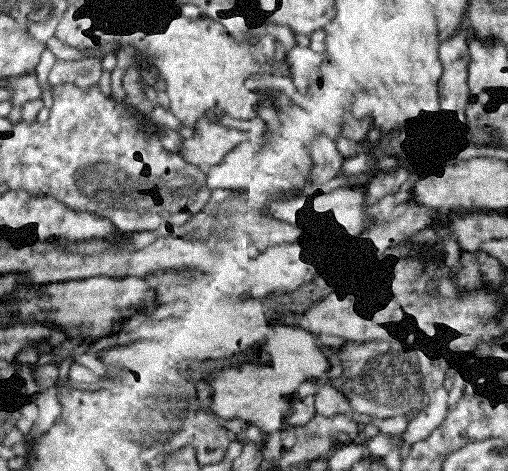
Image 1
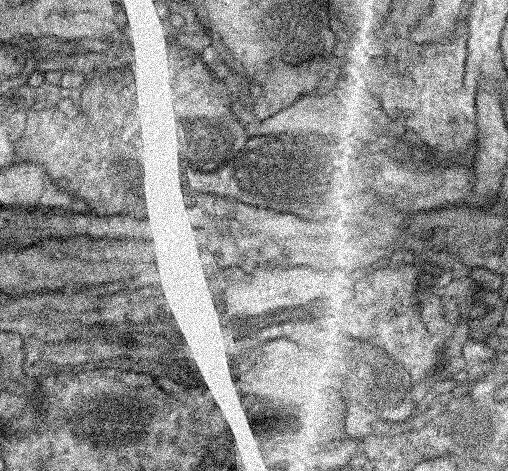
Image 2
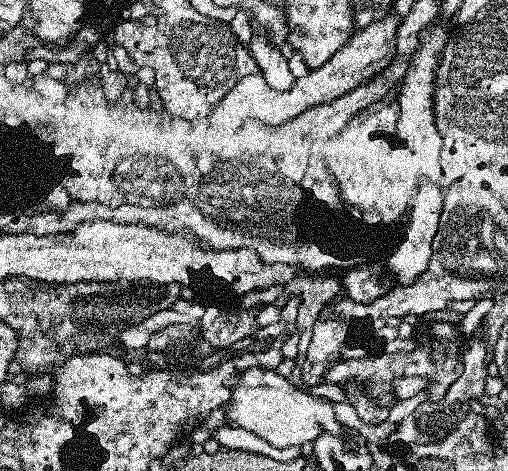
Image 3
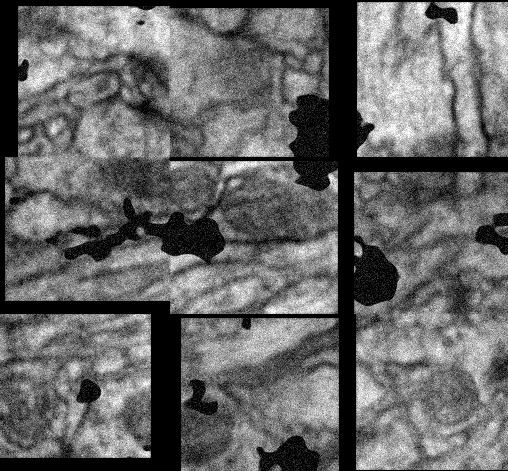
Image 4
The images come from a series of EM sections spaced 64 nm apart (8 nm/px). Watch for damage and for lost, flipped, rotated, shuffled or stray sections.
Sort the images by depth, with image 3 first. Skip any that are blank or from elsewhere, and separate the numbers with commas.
3, 2, 4, 1

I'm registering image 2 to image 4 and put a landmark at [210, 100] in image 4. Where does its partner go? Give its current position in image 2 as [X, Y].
[270, 53]

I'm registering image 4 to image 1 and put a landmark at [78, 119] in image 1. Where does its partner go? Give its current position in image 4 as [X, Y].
[102, 132]

